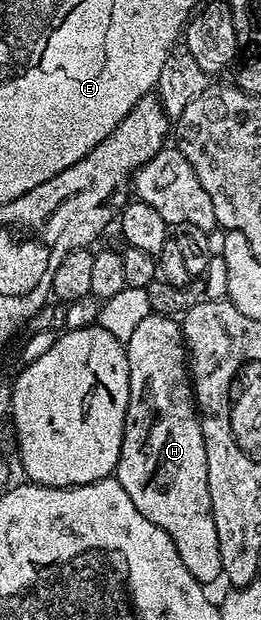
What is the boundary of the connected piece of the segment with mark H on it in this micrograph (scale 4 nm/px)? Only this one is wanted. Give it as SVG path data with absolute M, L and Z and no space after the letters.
M152 312L148 316L144 316L144 320L140 320L139 326L132 332L132 340L128 340L124 345L126 359L128 360L130 395L128 396L126 423L124 424L120 456L118 457L116 480L124 488L124 492L128 492L128 500L132 500L132 504L136 504L136 512L140 512L140 516L152 520L152 524L156 524L160 528L164 528L164 532L168 532L172 544L176 544L176 548L180 552L180 560L184 560L184 568L188 568L188 572L192 572L192 576L196 576L198 582L211 584L210 582L219 581L222 578L222 561L220 560L220 548L218 547L218 537L216 536L216 520L212 520L212 496L208 492L208 456L204 448L202 420L198 413L194 396L192 375L186 353L186 341L182 339L181 325L169 314L155 314Z

